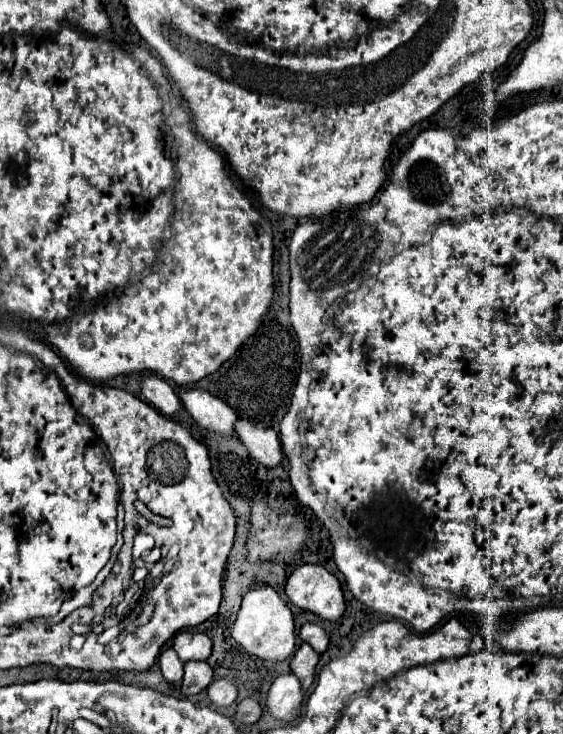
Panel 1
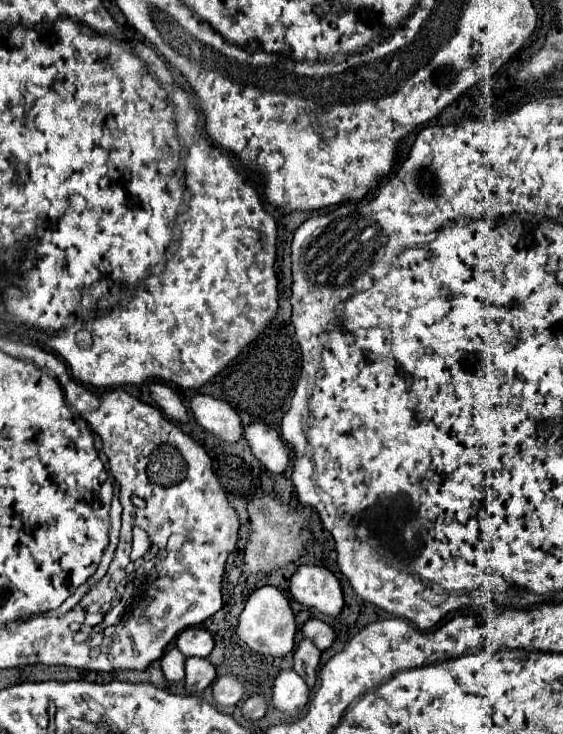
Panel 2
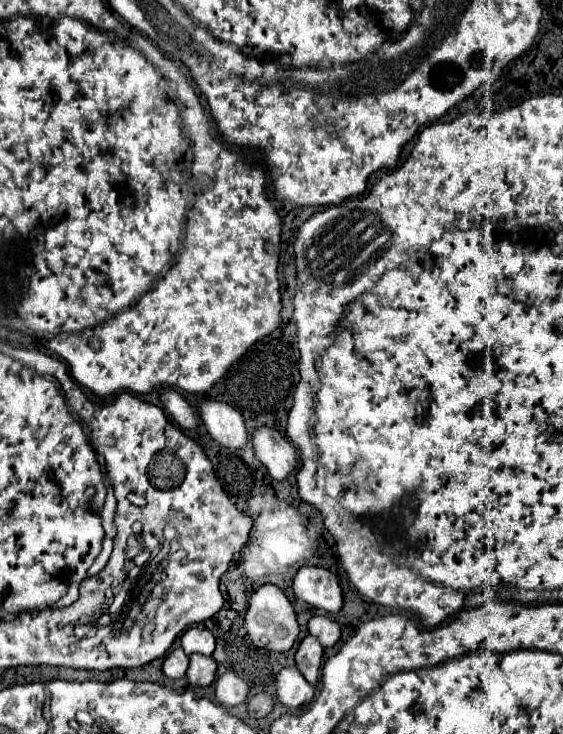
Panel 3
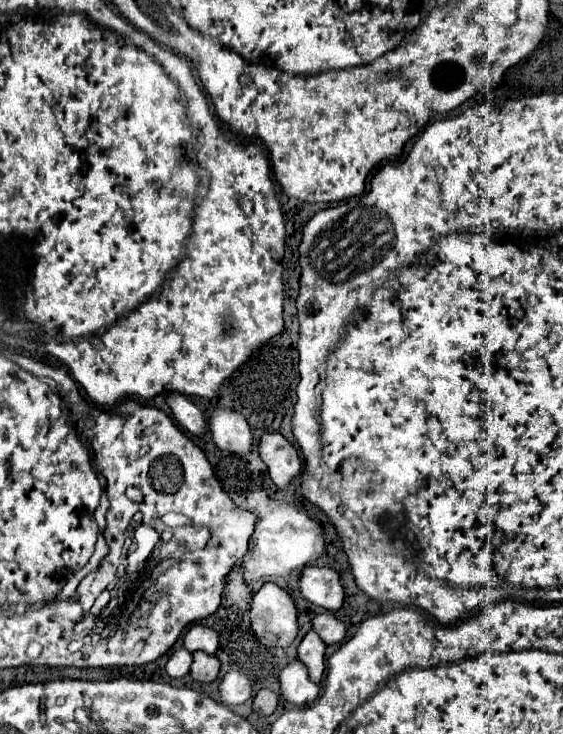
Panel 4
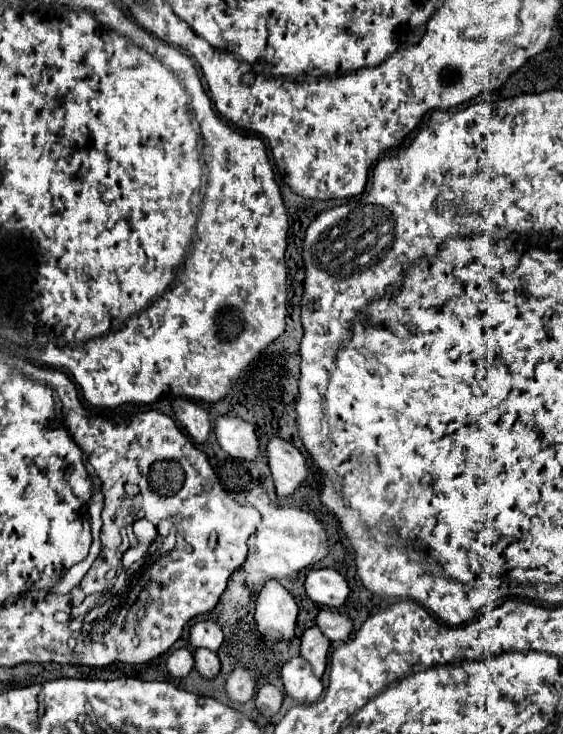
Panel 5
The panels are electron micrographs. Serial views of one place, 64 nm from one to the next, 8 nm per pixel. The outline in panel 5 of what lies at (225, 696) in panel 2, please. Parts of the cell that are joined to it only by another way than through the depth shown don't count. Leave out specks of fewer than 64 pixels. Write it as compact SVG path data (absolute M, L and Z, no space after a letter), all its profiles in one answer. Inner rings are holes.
M236 668L226 680L226 692L228 692L230 700L234 700L234 702L252 700L254 688L256 688L256 682L244 668Z

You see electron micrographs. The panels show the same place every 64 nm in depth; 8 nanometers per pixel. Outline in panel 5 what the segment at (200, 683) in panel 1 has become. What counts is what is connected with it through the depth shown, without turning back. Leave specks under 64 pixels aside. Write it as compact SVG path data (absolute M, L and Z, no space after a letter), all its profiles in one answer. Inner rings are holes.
M196 648L194 650L194 660L196 660L196 670L204 678L214 678L220 672L220 658L216 652L206 650L206 648Z

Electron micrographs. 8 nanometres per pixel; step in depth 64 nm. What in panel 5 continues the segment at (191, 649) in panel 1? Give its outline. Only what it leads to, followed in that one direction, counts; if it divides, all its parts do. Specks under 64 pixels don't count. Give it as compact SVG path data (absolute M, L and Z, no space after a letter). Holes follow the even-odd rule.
M202 620L202 622L196 622L190 630L190 644L194 648L208 648L212 652L216 652L220 648L224 640L224 634L222 634L222 628L218 626L218 622L214 620Z

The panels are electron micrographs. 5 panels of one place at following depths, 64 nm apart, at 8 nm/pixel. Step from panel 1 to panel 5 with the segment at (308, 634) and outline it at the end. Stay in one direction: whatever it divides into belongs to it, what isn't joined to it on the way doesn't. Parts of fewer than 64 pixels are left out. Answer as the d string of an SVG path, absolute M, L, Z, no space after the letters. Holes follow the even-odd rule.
M322 610L316 618L316 626L330 640L344 642L352 632L352 620L336 610Z

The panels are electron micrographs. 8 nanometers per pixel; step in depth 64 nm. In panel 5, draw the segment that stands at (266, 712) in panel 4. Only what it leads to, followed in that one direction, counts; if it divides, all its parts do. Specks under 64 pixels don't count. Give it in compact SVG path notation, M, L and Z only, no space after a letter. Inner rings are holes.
M266 684L262 686L258 692L256 692L256 708L264 714L264 716L276 716L280 706L282 706L282 700L284 700L284 694L282 690L278 690L276 686L272 684Z

